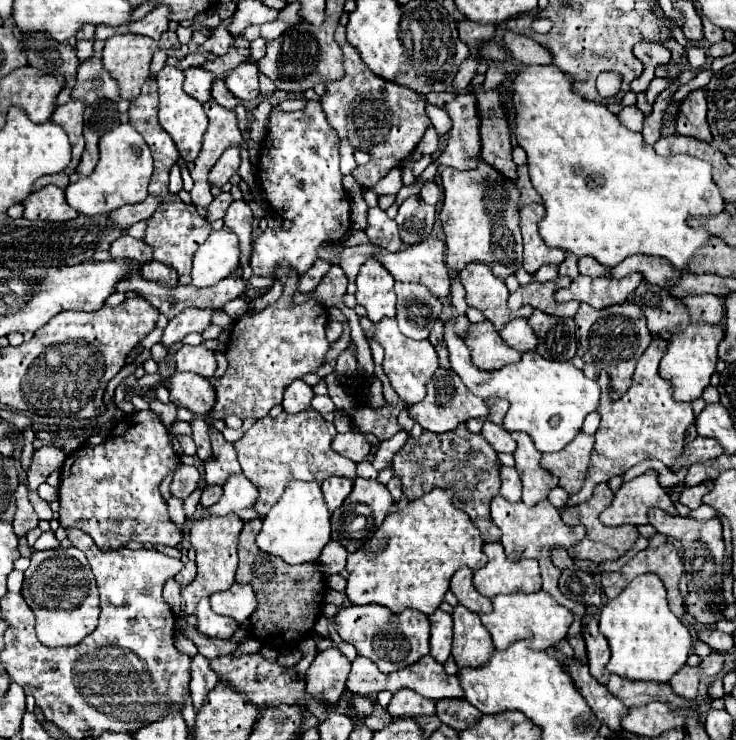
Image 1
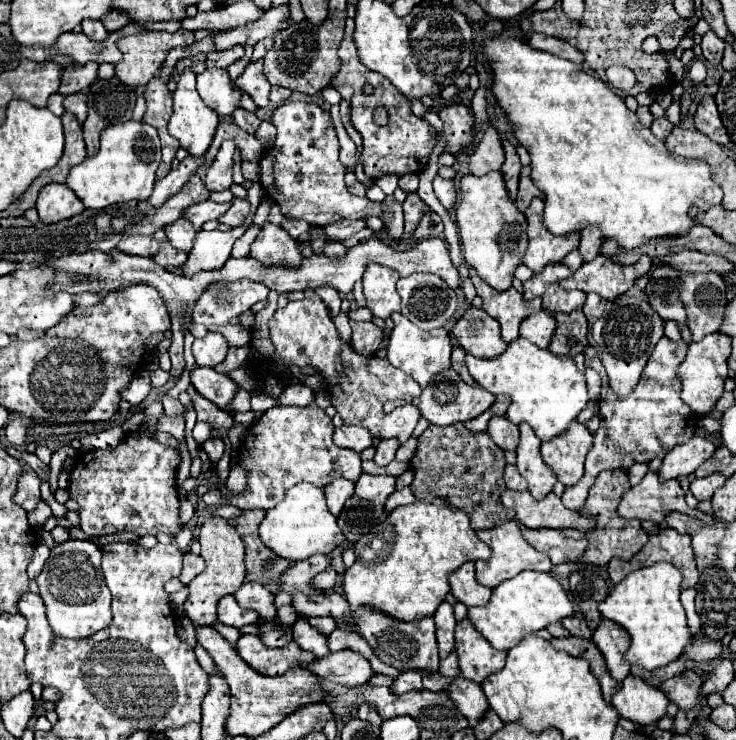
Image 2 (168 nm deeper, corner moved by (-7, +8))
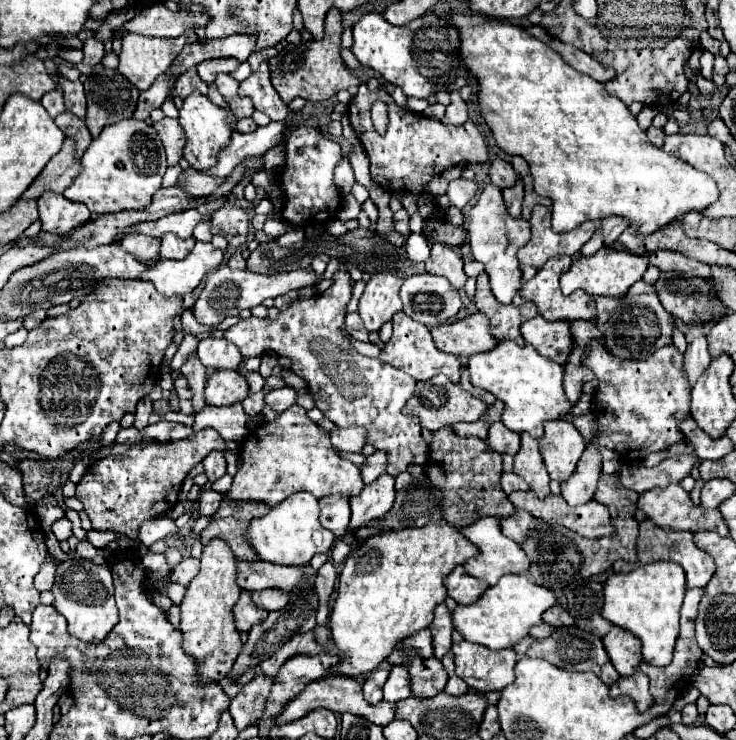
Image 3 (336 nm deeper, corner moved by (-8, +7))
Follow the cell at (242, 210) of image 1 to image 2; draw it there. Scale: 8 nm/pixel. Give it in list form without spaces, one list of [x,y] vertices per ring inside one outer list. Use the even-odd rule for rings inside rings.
[[[233,198],[233,206],[229,208],[227,214],[219,218],[219,222],[227,226],[241,226],[249,214],[251,214],[251,204],[245,198]]]

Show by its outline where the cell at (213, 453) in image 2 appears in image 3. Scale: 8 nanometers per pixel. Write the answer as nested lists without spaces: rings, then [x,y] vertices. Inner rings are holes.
[[[212,451],[208,457],[204,457],[202,461],[204,465],[204,473],[208,477],[208,481],[216,481],[220,479],[222,475],[226,475],[226,461],[224,461],[224,453],[220,451]]]

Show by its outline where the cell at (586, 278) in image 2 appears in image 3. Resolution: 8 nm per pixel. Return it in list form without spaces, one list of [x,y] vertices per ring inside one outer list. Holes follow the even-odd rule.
[[[602,247],[592,257],[578,257],[574,259],[572,267],[560,277],[560,287],[564,295],[570,295],[576,289],[582,289],[590,295],[606,295],[606,297],[622,297],[626,291],[642,279],[644,271],[648,269],[648,257],[634,257],[626,251],[616,251],[612,247]]]

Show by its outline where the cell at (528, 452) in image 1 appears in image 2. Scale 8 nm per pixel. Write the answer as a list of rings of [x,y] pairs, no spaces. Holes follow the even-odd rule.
[[[521,424],[519,430],[521,430],[521,442],[517,448],[517,470],[529,482],[529,492],[533,494],[533,498],[541,500],[553,490],[557,476],[543,462],[539,454],[541,440],[535,436],[533,428],[529,424]]]

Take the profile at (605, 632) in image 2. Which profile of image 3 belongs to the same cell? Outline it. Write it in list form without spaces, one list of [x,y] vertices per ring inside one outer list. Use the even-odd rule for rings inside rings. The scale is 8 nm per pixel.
[[[612,627],[612,631],[602,639],[606,653],[620,675],[630,675],[638,669],[642,661],[642,643],[636,635],[626,629]]]

